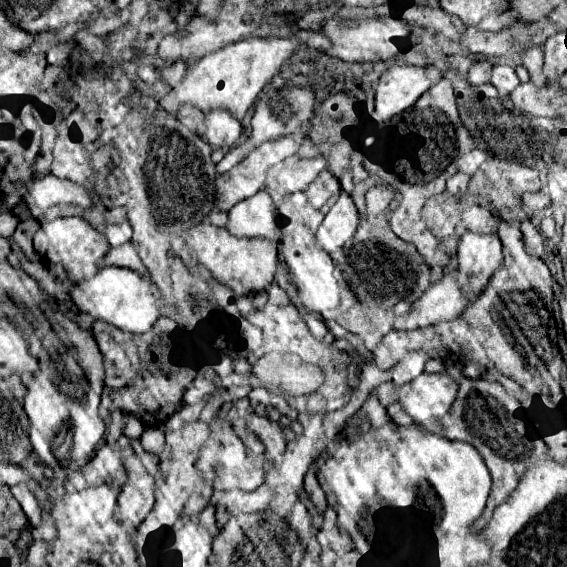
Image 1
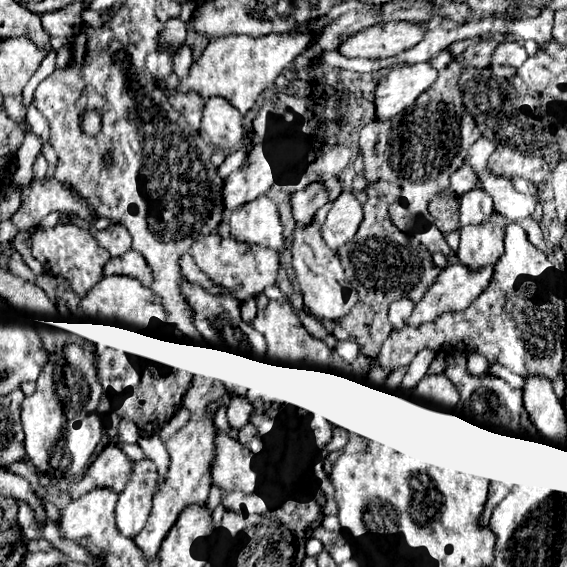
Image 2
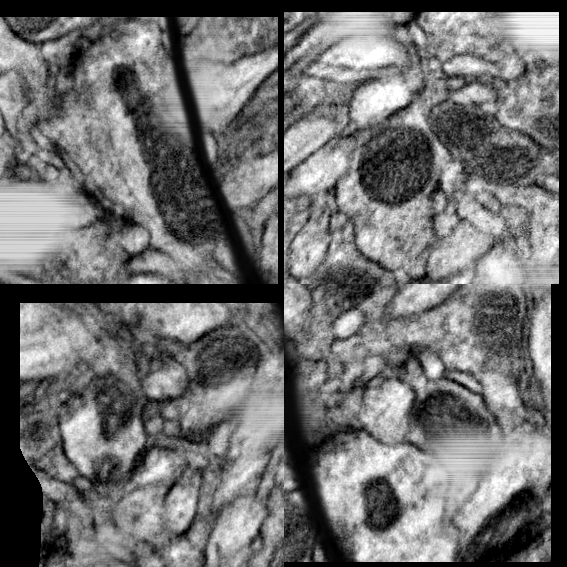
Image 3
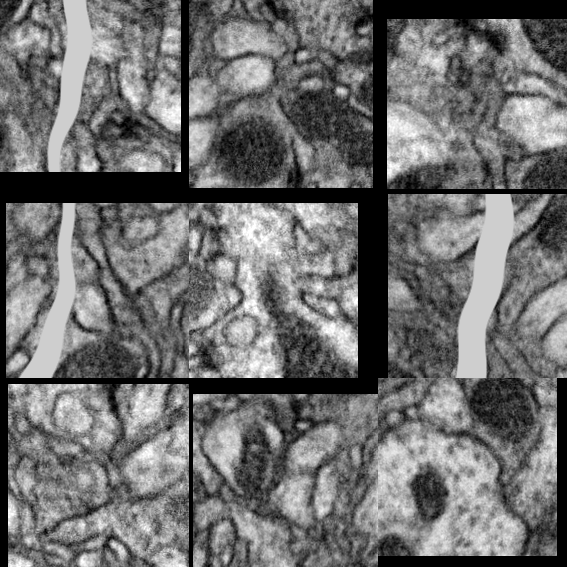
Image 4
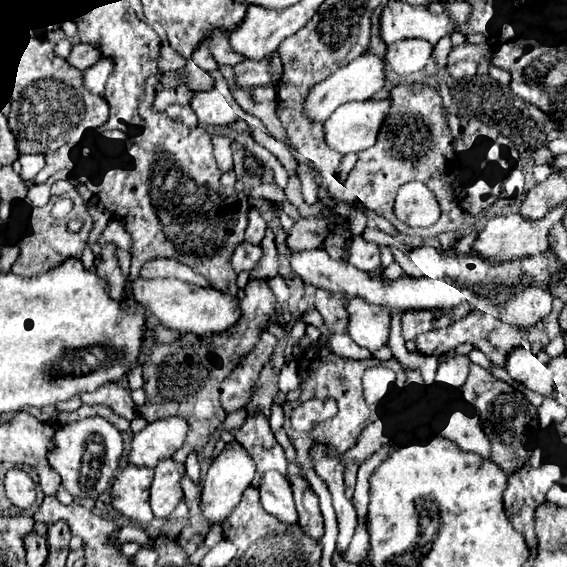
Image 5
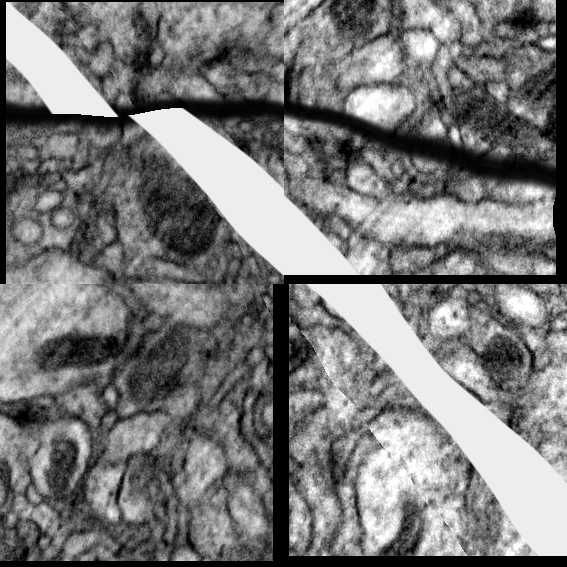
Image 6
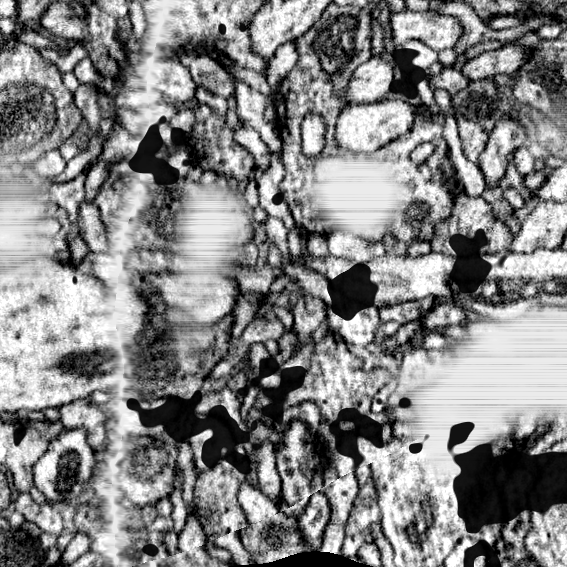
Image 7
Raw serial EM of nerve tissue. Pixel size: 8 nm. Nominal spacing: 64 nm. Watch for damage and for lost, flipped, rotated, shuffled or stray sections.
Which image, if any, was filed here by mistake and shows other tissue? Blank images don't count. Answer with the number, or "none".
none

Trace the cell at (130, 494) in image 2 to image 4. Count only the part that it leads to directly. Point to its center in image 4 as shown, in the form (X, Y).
(326, 492)

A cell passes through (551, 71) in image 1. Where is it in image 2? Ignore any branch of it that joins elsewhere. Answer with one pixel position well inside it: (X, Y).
(566, 27)

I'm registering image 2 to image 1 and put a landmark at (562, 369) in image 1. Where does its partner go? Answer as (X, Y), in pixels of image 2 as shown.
(565, 362)

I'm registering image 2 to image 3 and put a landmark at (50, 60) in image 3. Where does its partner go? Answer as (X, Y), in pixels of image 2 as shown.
(53, 29)

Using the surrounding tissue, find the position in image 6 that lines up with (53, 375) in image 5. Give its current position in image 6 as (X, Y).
(23, 369)

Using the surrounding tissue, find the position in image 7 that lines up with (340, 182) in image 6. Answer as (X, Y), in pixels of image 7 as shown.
(318, 247)

